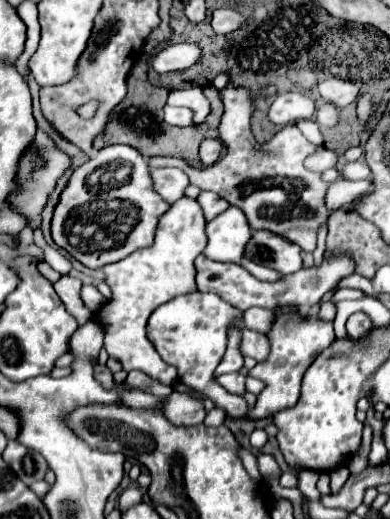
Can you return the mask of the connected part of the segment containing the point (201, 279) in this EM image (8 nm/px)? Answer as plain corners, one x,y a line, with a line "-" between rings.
199,255
195,261
197,269
197,289
199,291
209,291
219,295
223,301
231,303
233,307
237,307
239,311
247,311
249,307
269,307
269,309
277,309
277,307
311,307
311,305
319,305
319,318
325,321
333,321
336,315
336,308
330,301
322,301
323,295
327,291
331,291
343,277
349,277
353,273
353,259
351,257
343,257
343,255
335,255
337,259
323,259
323,265
311,267
311,269
301,269
301,273
293,273
289,277
283,277
281,281
269,283
269,281
257,281
251,273
247,273
241,265
235,263
219,263
219,261
211,261
205,255

